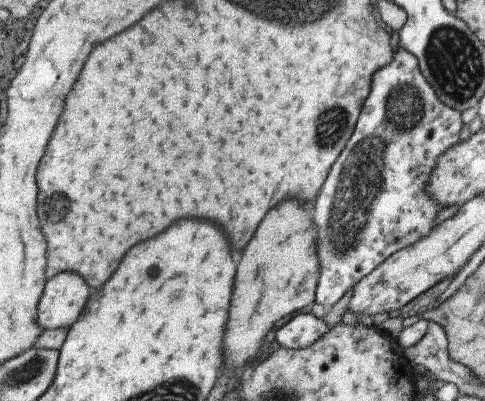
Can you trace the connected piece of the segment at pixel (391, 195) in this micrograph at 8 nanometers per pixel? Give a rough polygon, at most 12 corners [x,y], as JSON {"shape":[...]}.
{"shape":[[400,44],[314,198],[326,310],[442,209],[460,142]]}

